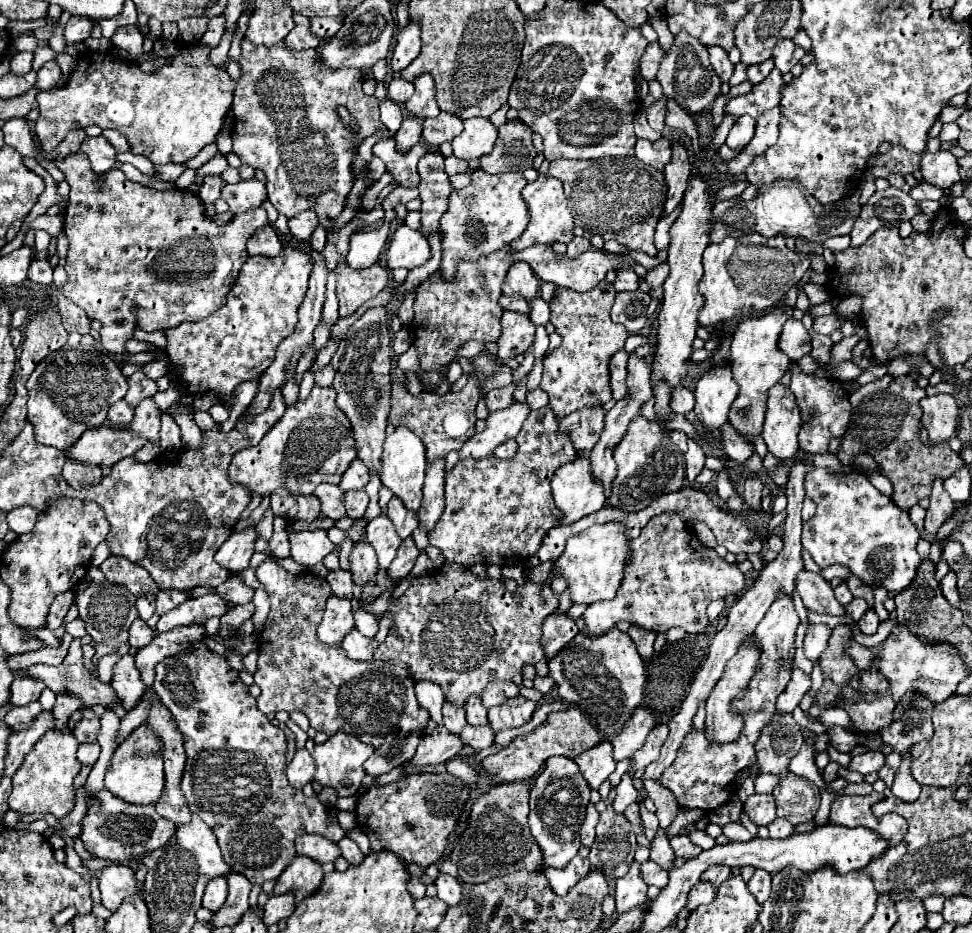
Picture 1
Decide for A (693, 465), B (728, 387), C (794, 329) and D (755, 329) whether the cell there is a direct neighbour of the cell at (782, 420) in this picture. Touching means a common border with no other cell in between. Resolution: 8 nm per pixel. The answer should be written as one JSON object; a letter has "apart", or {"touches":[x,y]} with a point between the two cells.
{"A":"apart","B":"apart","C":"apart","D":{"touches":[766,406]}}

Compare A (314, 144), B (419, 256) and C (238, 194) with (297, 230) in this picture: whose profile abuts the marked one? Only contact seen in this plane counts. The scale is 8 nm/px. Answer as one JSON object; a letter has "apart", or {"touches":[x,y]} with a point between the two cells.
{"A":{"touches":[303,211]},"B":"apart","C":"apart"}

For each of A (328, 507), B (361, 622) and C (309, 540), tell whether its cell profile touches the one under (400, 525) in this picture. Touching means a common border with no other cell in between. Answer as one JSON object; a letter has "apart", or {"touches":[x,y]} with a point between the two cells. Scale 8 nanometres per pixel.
{"A":"apart","B":"apart","C":"apart"}

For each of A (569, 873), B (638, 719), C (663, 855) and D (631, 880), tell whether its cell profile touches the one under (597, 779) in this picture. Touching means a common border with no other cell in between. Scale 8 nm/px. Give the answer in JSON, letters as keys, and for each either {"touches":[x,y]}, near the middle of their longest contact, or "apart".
{"A":"apart","B":{"touches":[611,752]},"C":"apart","D":"apart"}

